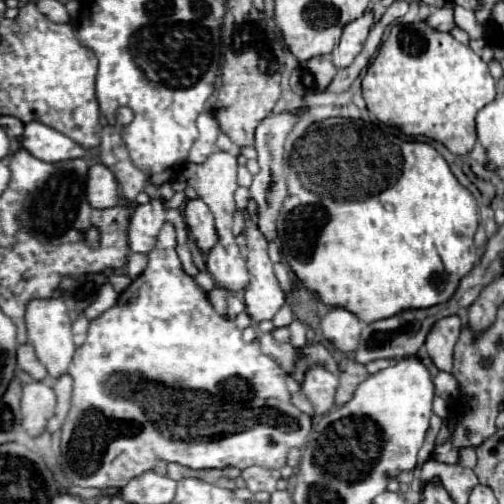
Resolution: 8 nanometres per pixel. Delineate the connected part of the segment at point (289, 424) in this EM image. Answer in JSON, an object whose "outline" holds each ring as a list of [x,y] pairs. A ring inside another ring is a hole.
{"outline":[[[165,223],[157,235],[157,243],[153,251],[147,255],[149,265],[145,271],[119,295],[119,301],[113,309],[105,311],[101,317],[93,319],[89,323],[87,341],[81,349],[75,351],[73,361],[69,365],[69,375],[73,377],[73,395],[71,395],[71,409],[65,417],[63,429],[61,429],[61,455],[63,455],[63,469],[67,477],[79,485],[79,487],[97,487],[97,489],[123,489],[133,477],[139,477],[145,471],[151,471],[157,461],[175,461],[179,465],[191,467],[191,469],[225,469],[225,467],[251,467],[261,465],[267,469],[281,469],[287,465],[287,453],[293,447],[303,447],[309,439],[309,433],[313,429],[313,417],[303,413],[291,403],[291,393],[285,385],[283,369],[267,355],[261,353],[257,341],[245,343],[241,339],[241,331],[235,327],[233,321],[221,317],[215,313],[215,309],[209,303],[207,291],[203,291],[195,277],[187,275],[183,271],[183,265],[177,255],[177,235],[175,227],[171,223]]]}

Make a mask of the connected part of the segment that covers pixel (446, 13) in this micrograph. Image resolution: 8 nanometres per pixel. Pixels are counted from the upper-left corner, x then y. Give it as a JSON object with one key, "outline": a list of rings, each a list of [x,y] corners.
{"outline":[[[449,7],[435,9],[427,17],[427,25],[433,27],[433,29],[439,29],[439,31],[451,31],[455,27],[455,23],[453,23],[453,11]]]}

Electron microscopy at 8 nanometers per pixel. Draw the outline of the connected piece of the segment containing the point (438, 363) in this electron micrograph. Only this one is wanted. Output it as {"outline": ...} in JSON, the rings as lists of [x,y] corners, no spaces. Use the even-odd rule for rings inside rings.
{"outline":[[[445,317],[431,327],[425,341],[425,349],[439,371],[451,371],[453,347],[459,339],[459,331],[461,331],[459,317]]]}

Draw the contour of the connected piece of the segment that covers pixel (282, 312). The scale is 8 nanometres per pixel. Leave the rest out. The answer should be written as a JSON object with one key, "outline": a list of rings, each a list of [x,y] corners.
{"outline":[[[287,299],[287,303],[285,303],[285,305],[279,309],[279,313],[273,317],[273,325],[275,325],[275,327],[289,327],[293,319],[295,319],[295,317],[293,317],[293,311],[291,311],[291,303],[289,303],[289,299]]]}

